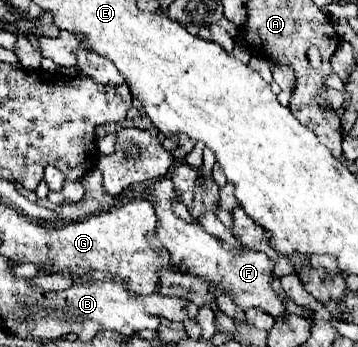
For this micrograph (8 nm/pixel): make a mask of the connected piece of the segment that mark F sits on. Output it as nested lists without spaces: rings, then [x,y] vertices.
[[[169,176],[159,178],[151,188],[151,202],[155,202],[155,212],[157,212],[157,232],[155,238],[151,238],[151,242],[155,242],[155,246],[163,246],[171,258],[175,258],[175,262],[183,262],[183,266],[187,266],[187,270],[195,272],[197,276],[209,280],[211,284],[219,286],[221,290],[229,292],[231,298],[247,308],[261,308],[265,312],[269,312],[275,320],[285,320],[285,302],[281,300],[281,296],[273,290],[271,282],[277,278],[273,274],[275,270],[275,262],[257,250],[227,250],[223,246],[221,240],[217,240],[217,236],[205,232],[205,228],[199,222],[183,222],[181,218],[177,218],[171,210],[171,200],[175,198],[175,186],[171,182]]]

